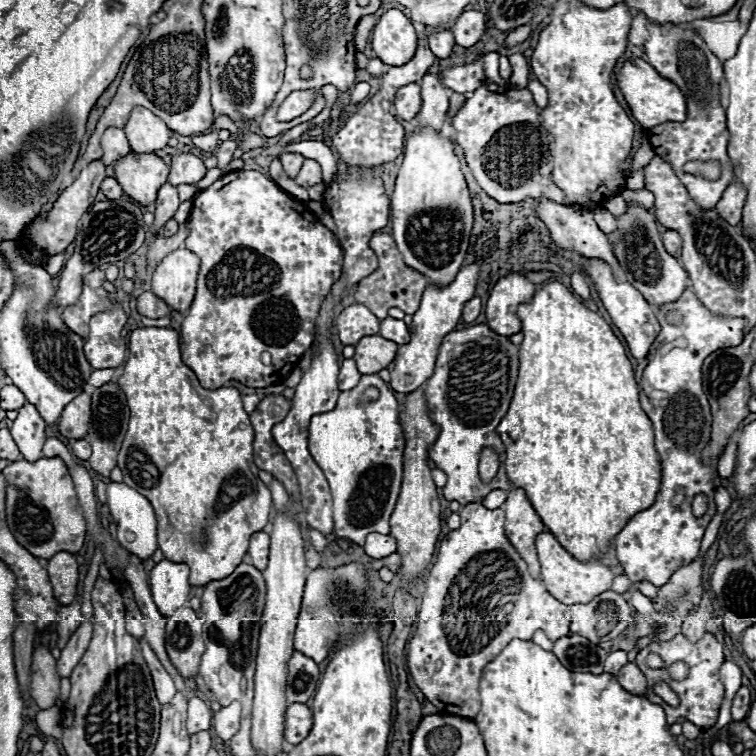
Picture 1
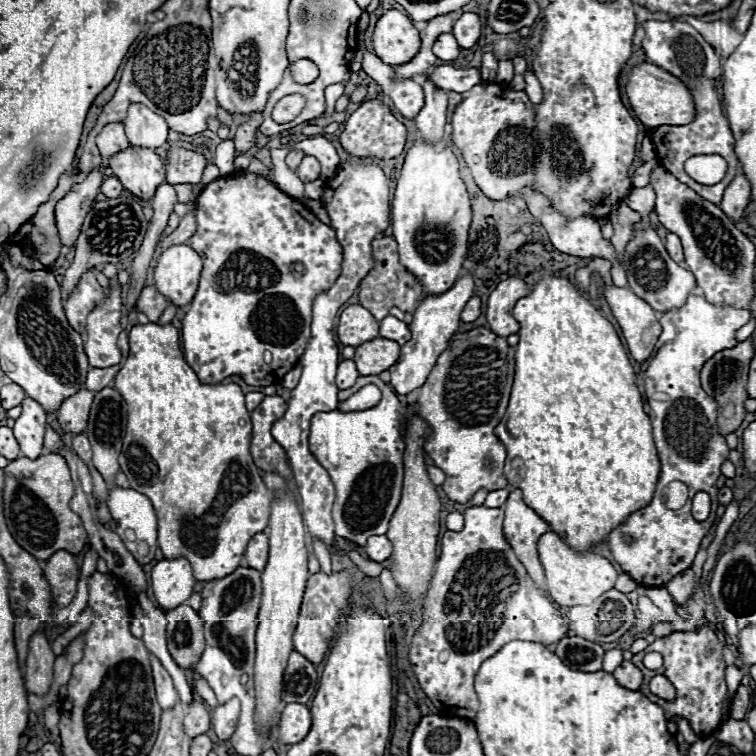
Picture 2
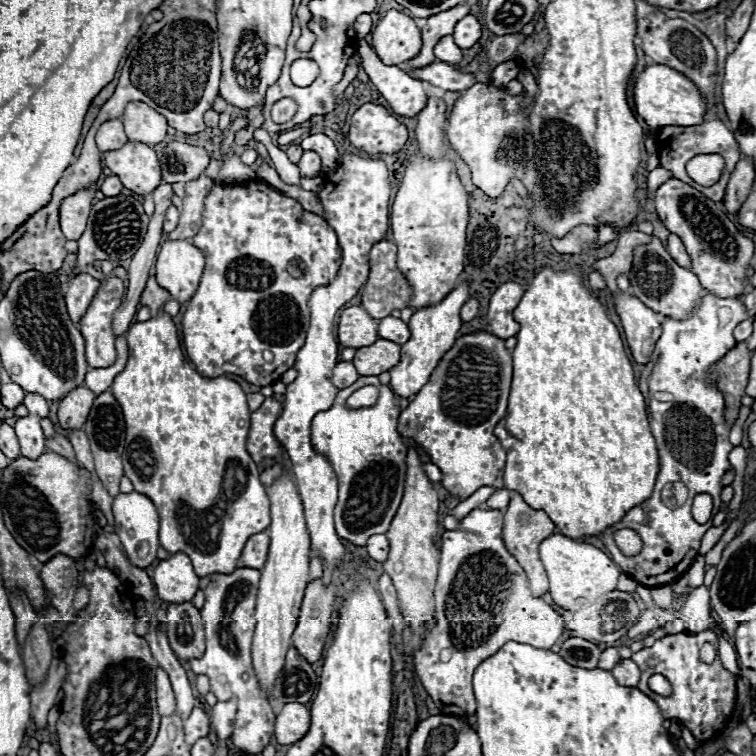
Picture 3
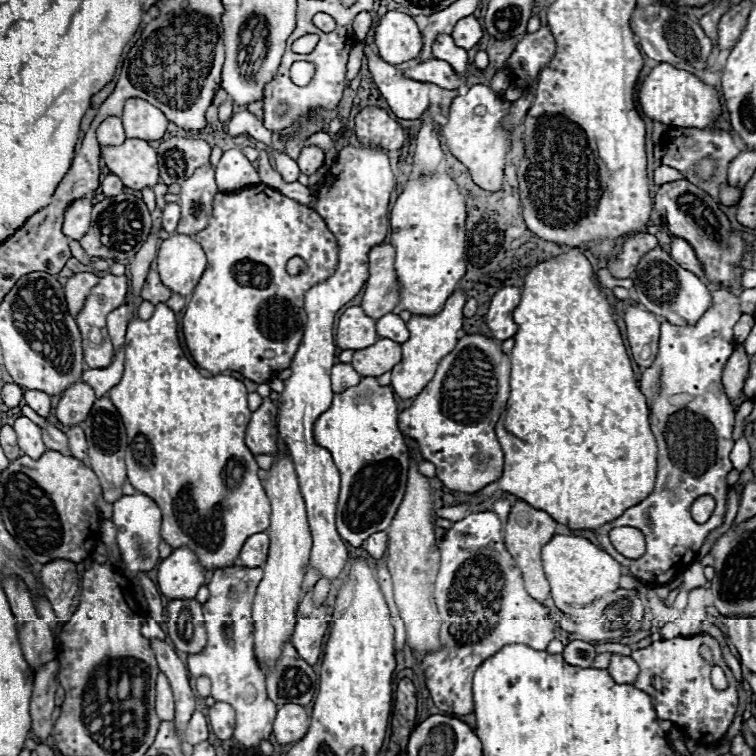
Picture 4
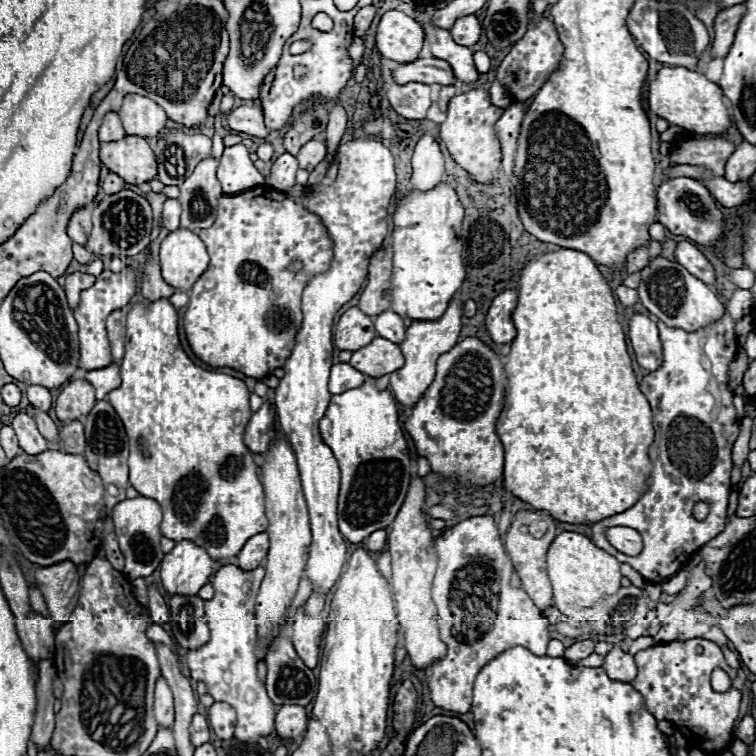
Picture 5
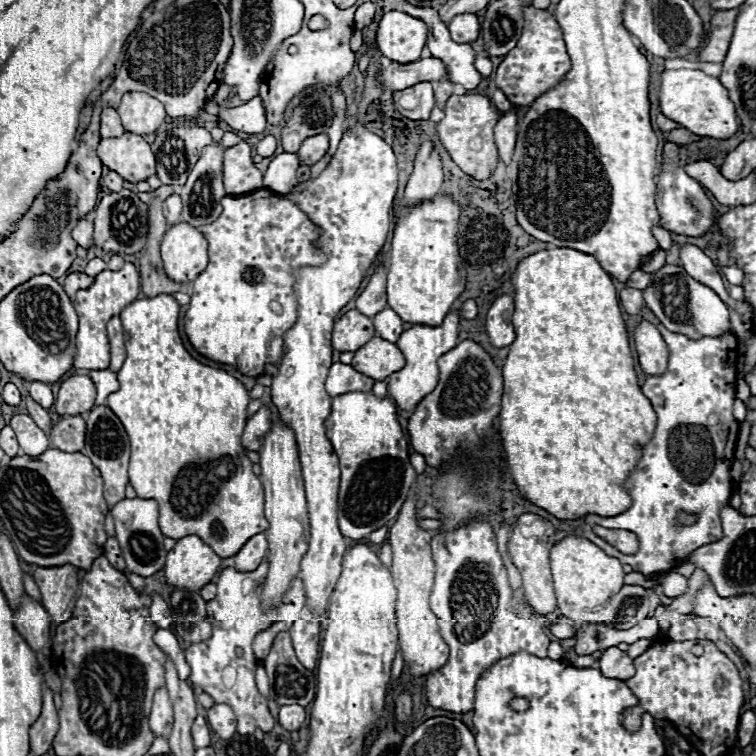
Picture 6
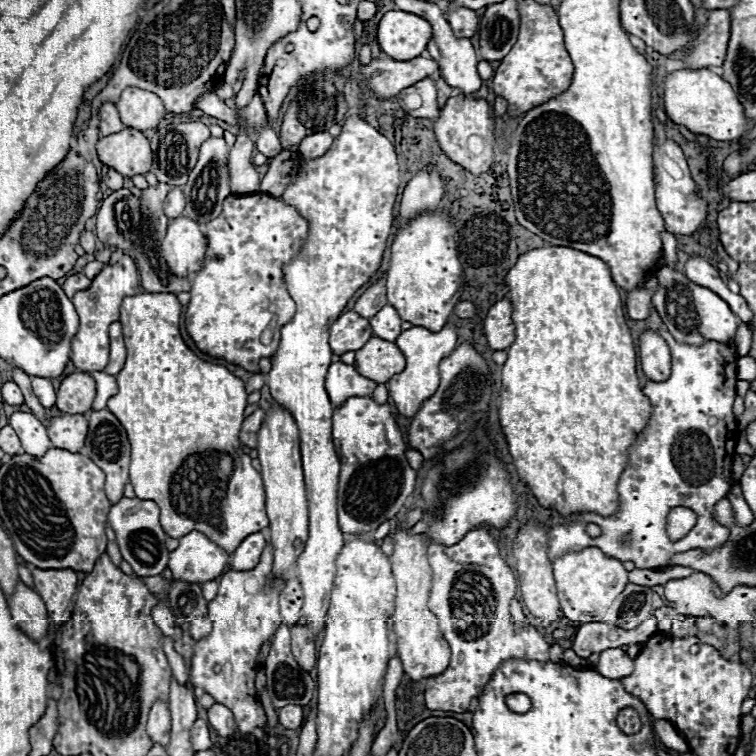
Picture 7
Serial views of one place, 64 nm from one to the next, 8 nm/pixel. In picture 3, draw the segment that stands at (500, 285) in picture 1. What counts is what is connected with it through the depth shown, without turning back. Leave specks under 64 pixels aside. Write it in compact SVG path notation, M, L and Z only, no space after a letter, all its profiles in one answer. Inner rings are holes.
M504 282L500 288L492 294L490 304L488 304L488 314L486 320L492 328L492 334L498 338L510 338L520 330L520 324L512 318L512 310L518 306L518 300L522 298L522 292L526 288L518 282Z

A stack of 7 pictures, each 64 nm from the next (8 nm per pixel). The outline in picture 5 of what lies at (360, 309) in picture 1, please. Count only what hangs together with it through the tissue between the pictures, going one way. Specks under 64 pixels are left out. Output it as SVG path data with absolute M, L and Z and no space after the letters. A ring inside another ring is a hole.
M348 308L336 324L334 346L338 350L356 352L358 348L364 348L366 344L370 344L374 336L376 336L376 330L374 330L372 318L360 312L358 308Z

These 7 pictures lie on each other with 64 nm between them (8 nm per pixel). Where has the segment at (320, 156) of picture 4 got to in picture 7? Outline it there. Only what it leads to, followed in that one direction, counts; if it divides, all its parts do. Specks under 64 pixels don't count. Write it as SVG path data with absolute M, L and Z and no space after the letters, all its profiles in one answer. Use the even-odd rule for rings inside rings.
M316 132L316 134L310 134L306 136L300 146L298 146L298 152L304 156L304 158L318 158L322 154L328 152L332 144L332 136L328 132Z

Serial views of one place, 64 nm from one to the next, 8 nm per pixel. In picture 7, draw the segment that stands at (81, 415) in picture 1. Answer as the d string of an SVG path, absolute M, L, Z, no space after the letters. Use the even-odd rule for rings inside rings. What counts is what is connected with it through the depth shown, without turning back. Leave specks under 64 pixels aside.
M74 372L66 376L56 392L56 408L60 412L90 412L96 396L96 386L90 374Z

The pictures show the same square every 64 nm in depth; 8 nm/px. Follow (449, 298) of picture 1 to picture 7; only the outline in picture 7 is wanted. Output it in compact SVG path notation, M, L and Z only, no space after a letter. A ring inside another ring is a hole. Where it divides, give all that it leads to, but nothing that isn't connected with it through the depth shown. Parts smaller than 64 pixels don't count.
M446 322L444 328L438 332L432 332L422 326L412 326L410 330L404 330L396 338L396 344L402 350L402 354L406 356L406 368L388 380L388 392L390 392L394 406L398 408L398 414L412 418L418 412L420 404L426 398L430 398L440 384L438 364L442 358L446 358L456 348L456 328L452 322Z

